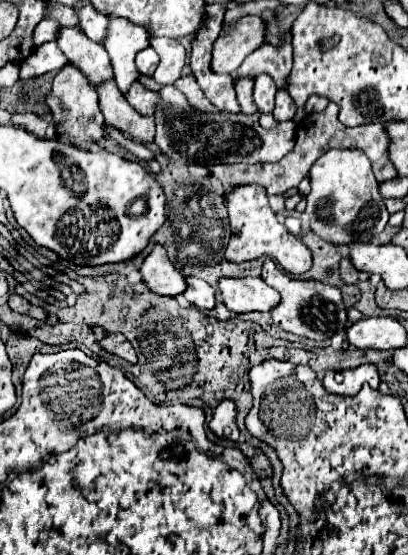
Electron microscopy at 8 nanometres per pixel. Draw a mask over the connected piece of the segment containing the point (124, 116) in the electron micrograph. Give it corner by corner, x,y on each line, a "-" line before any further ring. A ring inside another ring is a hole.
106,81
106,85
98,85
96,91
100,95
102,115
108,125
116,127
124,135
140,143
154,141
154,117
140,115
134,107
130,107
114,81

